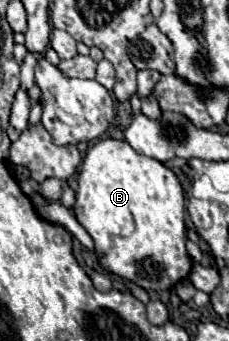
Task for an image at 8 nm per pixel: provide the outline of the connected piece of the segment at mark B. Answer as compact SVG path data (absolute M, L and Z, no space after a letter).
M105 139L85 153L73 215L91 235L99 265L107 273L147 291L165 291L185 279L193 267L185 251L183 199L181 183L171 169L137 153L127 141Z

